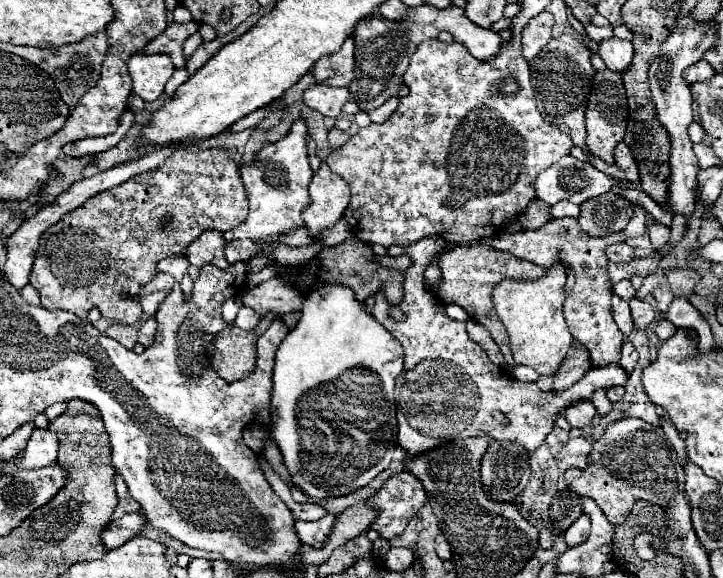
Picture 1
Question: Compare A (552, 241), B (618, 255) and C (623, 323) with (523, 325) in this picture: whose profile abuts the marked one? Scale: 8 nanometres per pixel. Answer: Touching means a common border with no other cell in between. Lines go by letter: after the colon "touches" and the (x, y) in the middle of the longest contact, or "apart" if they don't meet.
A: touches (565, 319)
B: apart
C: apart

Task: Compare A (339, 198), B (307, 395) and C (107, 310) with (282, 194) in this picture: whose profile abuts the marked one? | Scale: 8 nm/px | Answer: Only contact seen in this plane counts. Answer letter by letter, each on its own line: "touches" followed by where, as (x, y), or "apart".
A: touches (308, 201)
B: apart
C: touches (247, 202)

